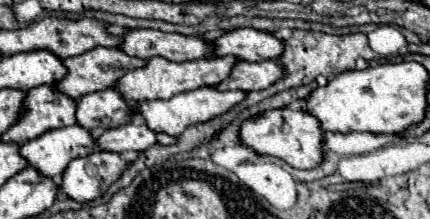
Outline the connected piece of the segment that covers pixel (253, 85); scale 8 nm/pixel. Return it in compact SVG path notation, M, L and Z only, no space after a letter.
M264 60L264 62L238 62L222 84L216 88L220 90L264 90L272 86L276 80L286 76L286 68L276 60Z

